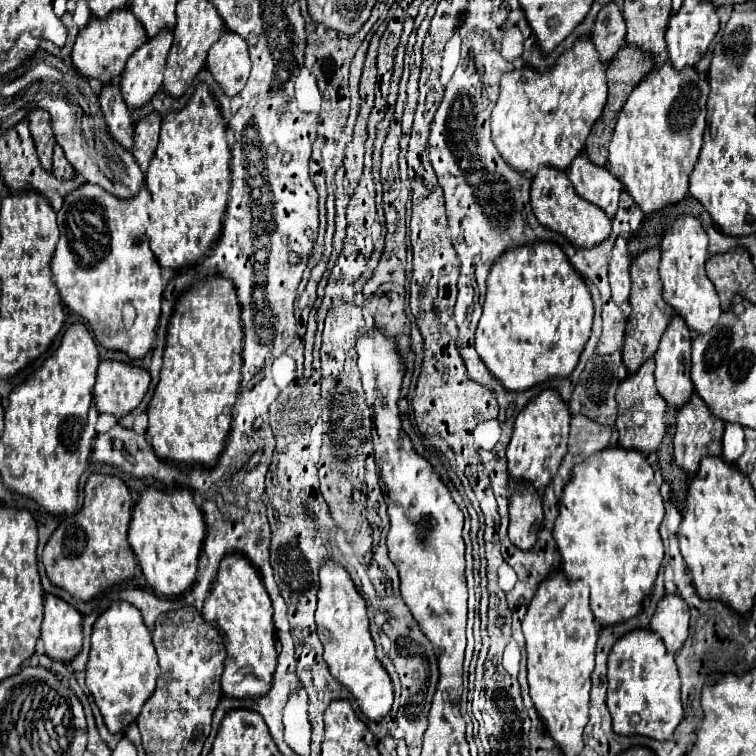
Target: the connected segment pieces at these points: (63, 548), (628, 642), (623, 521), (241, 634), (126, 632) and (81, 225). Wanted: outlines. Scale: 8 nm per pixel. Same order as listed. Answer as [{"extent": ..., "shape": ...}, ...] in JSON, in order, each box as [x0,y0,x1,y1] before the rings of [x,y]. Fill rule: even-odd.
[{"extent":[42,475,136,601],"shape":[[[90,475],[84,487],[84,505],[74,523],[58,525],[44,547],[42,563],[48,579],[76,599],[88,601],[102,589],[134,577],[136,557],[126,539],[132,507],[134,499],[120,477]]]},{"extent":[608,629,682,741],"shape":[[[634,629],[620,637],[608,657],[608,709],[614,719],[614,731],[620,735],[646,735],[658,741],[672,737],[674,729],[682,721],[680,703],[680,677],[674,663],[674,655],[662,645],[662,639],[650,629]]]},{"extent":[554,447,664,625],"shape":[[[606,447],[602,455],[572,469],[572,477],[564,487],[560,513],[554,523],[554,539],[562,555],[562,571],[568,579],[584,579],[590,587],[590,607],[600,625],[628,621],[640,611],[642,599],[652,591],[656,573],[660,569],[664,547],[658,527],[664,517],[664,501],[660,489],[654,485],[654,469],[648,465],[646,455],[634,449]]]},{"extent":[202,553,276,697],"shape":[[[228,553],[220,561],[218,575],[204,601],[202,617],[210,621],[224,639],[226,659],[222,673],[222,691],[228,697],[256,697],[270,689],[276,667],[272,605],[266,587],[254,565],[240,553]]]},{"extent":[86,601,158,733],"shape":[[[114,601],[96,619],[90,639],[90,659],[86,665],[86,687],[98,705],[110,733],[120,733],[132,723],[142,703],[152,695],[158,679],[158,657],[152,645],[152,633],[142,621],[138,607],[126,601]]]},{"extent":[52,183,166,359],"shape":[[[94,183],[80,185],[64,197],[62,209],[58,211],[60,241],[52,255],[52,277],[60,289],[62,303],[78,313],[94,329],[94,337],[100,345],[104,345],[106,349],[124,351],[132,359],[144,357],[152,347],[152,341],[156,337],[154,331],[160,317],[160,299],[166,287],[166,283],[162,281],[162,269],[146,239],[146,231],[150,225],[148,203],[150,191],[144,185],[132,199],[114,197]],[[126,301],[132,301],[136,307],[136,321],[130,329],[126,329],[122,323],[122,307]]]}]

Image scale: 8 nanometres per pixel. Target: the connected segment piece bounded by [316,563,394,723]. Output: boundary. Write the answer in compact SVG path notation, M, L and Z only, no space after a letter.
M328 563L320 569L316 627L324 645L324 661L328 663L332 677L352 693L366 719L380 723L390 713L394 703L392 681L374 655L374 643L368 631L366 603L356 591L350 575L336 563Z

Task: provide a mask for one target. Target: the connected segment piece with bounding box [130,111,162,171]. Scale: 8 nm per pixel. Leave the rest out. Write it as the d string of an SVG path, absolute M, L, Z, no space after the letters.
M150 113L148 117L140 119L134 127L134 145L130 149L130 153L134 155L136 163L140 165L142 171L146 171L154 151L156 151L156 145L158 145L158 133L160 133L160 113Z

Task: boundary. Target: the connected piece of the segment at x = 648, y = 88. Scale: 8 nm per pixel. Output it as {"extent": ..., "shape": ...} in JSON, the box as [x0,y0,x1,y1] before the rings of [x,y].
{"extent":[608,63,708,213],"shape":[[[664,63],[660,69],[650,71],[642,83],[638,83],[628,101],[624,103],[618,123],[610,141],[608,169],[616,179],[630,191],[632,199],[644,213],[652,213],[662,209],[668,203],[678,203],[688,195],[688,175],[694,169],[702,147],[702,135],[706,129],[706,101],[708,101],[708,81],[692,67],[684,67],[684,71],[676,71],[670,63]]]}

